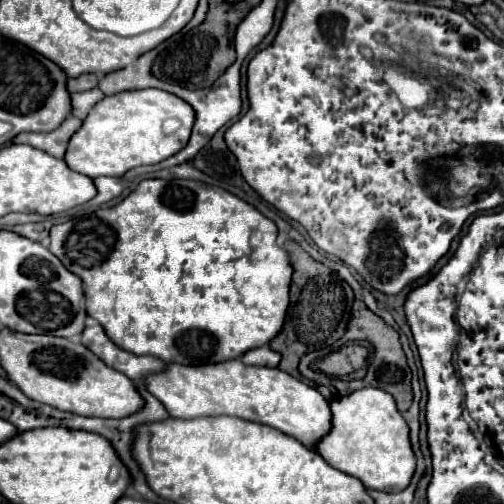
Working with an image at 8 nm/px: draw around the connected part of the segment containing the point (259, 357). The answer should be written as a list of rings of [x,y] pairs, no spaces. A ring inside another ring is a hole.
[[[260,346],[260,348],[254,348],[254,350],[248,350],[246,354],[242,354],[240,358],[244,364],[256,364],[256,366],[278,366],[280,362],[280,354],[274,352],[270,346]]]

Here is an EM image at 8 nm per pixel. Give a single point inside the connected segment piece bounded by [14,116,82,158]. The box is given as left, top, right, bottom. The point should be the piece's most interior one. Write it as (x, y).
(54, 143)

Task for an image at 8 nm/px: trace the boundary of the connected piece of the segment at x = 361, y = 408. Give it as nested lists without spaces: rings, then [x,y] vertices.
[[[362,388],[330,402],[330,432],[316,444],[316,452],[336,470],[356,476],[366,488],[400,492],[408,486],[416,458],[408,438],[408,424],[398,412],[394,398],[378,388]]]

